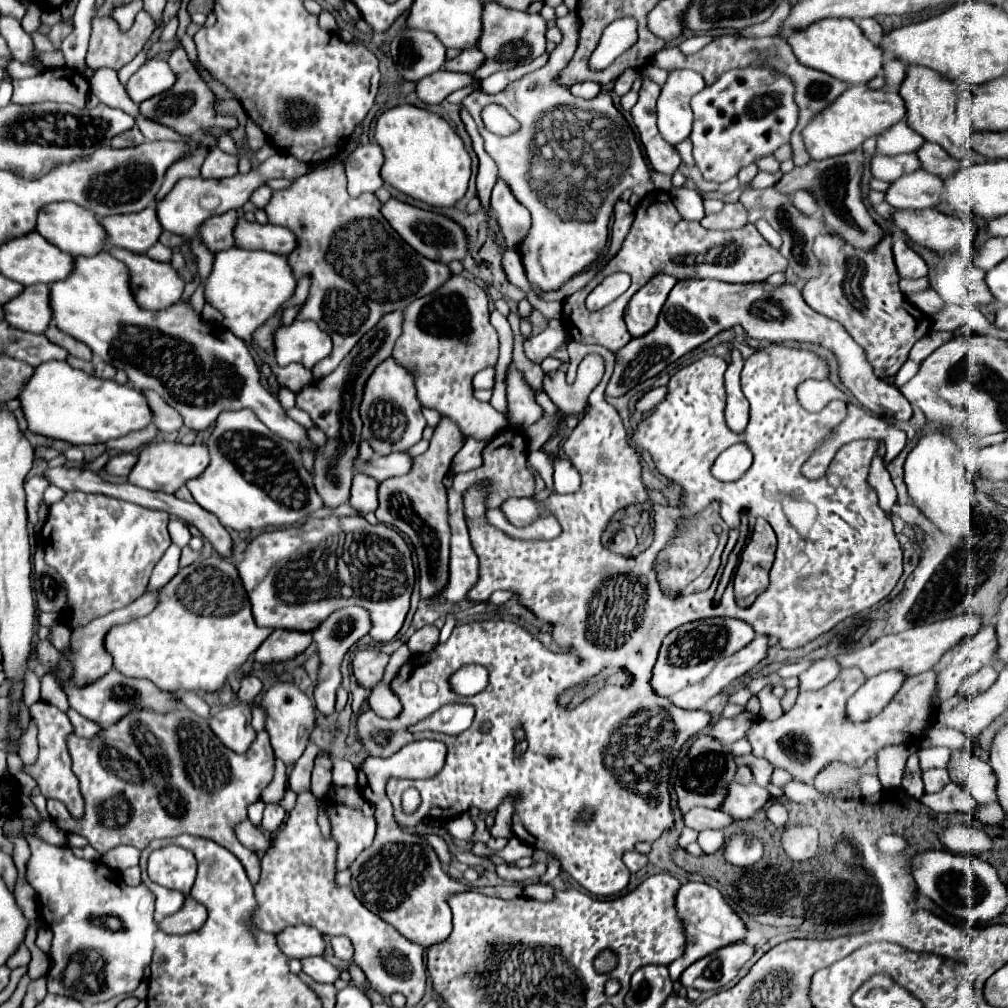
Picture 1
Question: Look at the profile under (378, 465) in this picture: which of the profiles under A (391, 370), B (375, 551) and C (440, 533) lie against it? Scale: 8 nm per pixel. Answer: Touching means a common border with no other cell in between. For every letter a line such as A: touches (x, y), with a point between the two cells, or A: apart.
A: touches (390, 453)
B: apart
C: touches (400, 475)

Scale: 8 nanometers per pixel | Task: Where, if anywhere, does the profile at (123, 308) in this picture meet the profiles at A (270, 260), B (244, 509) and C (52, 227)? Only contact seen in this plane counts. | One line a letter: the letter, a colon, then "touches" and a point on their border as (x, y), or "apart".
A: touches (237, 336)
B: touches (259, 421)
C: touches (90, 255)

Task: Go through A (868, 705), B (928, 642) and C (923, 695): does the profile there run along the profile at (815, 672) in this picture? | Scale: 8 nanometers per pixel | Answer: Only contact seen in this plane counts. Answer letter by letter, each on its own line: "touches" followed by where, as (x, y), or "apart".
A: apart
B: touches (836, 661)
C: touches (820, 687)

